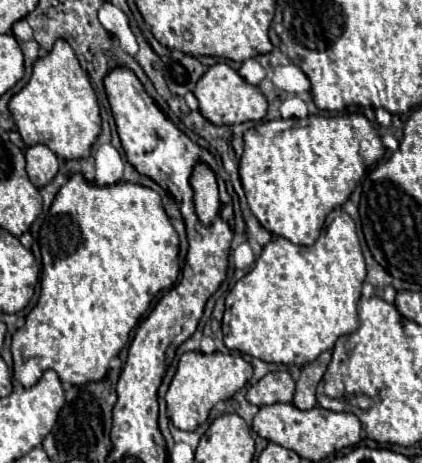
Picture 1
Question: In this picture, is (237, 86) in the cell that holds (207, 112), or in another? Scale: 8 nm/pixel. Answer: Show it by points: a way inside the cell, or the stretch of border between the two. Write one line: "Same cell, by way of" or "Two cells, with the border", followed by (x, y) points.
Same cell, by way of (220, 97)

